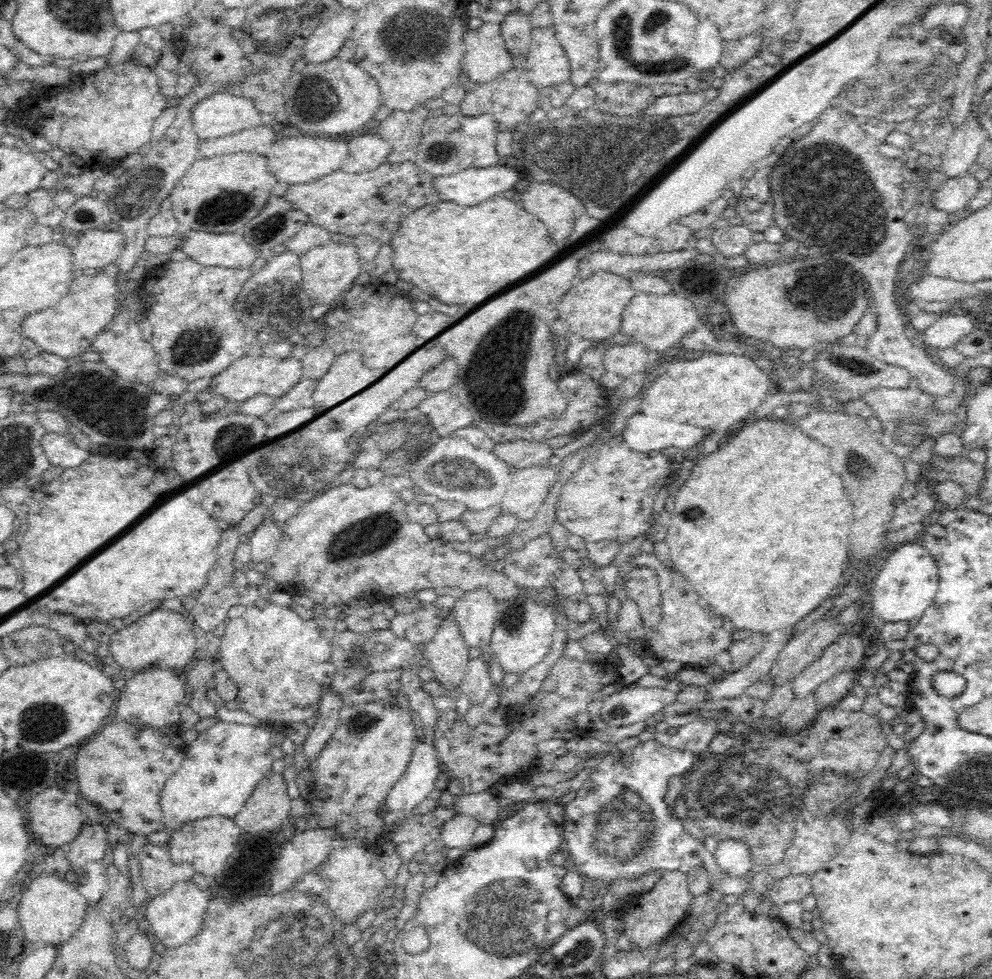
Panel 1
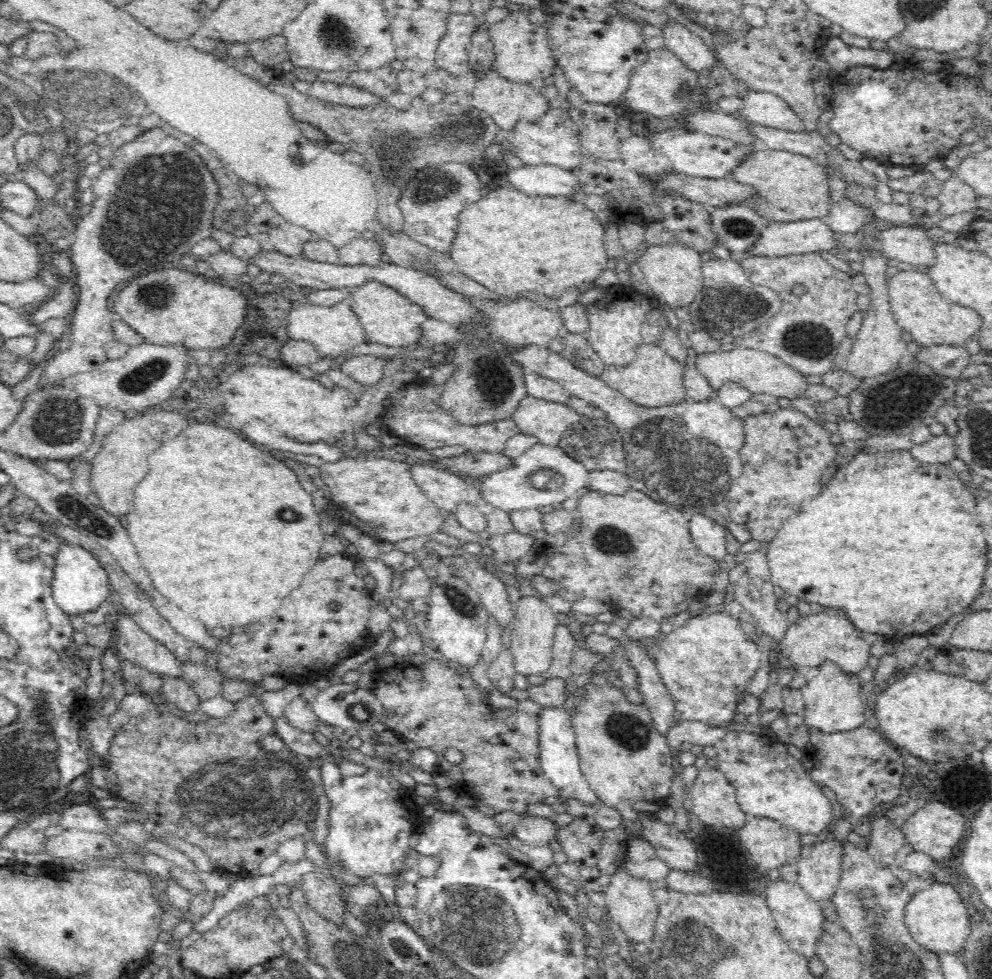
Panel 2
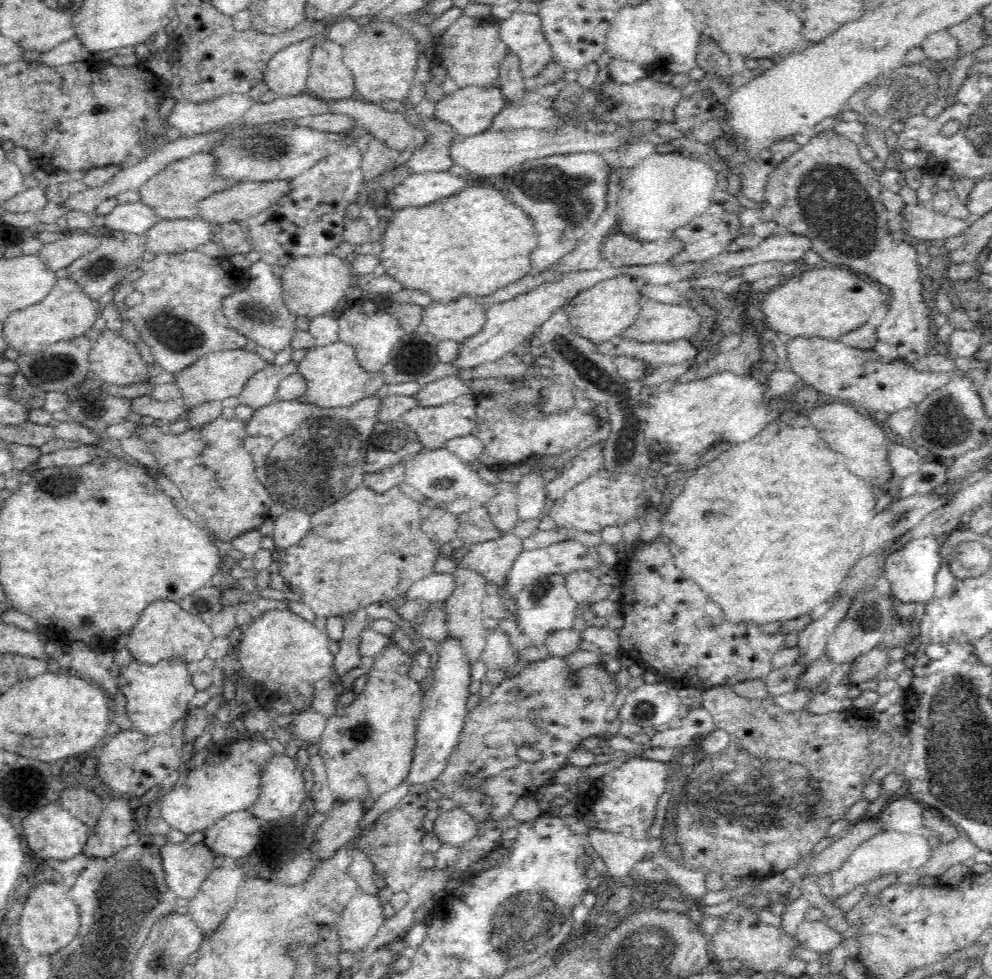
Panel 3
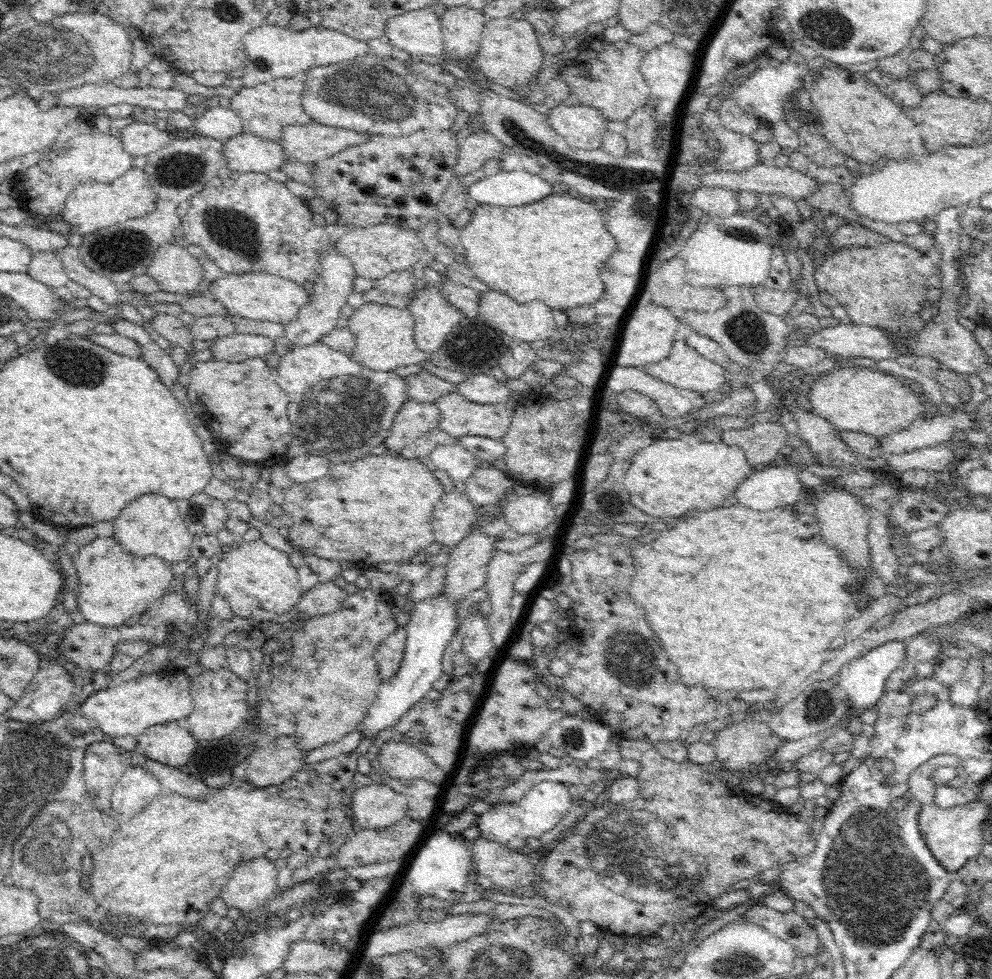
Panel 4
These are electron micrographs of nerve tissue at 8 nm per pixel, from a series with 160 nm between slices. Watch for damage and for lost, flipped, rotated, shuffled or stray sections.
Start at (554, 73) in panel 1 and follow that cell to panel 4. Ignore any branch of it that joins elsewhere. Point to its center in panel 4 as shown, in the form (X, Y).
(666, 69)

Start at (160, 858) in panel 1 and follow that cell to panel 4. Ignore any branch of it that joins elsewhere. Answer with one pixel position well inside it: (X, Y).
(104, 764)

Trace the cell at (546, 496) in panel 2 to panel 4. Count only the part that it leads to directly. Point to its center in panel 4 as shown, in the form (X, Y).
(460, 464)

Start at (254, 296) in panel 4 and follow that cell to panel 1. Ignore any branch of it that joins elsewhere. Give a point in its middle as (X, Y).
(250, 376)

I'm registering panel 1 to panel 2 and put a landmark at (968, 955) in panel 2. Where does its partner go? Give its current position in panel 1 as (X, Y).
(17, 947)

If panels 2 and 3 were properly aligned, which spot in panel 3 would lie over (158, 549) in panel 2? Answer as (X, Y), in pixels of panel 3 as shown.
(833, 549)

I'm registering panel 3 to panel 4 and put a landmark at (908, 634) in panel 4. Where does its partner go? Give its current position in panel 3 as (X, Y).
(938, 509)

